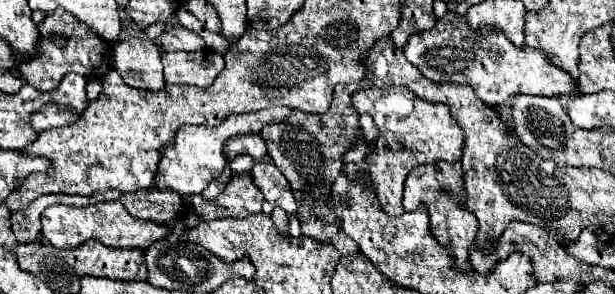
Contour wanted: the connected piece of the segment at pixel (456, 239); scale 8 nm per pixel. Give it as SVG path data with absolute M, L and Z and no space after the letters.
M462 161L428 163L424 167L414 167L408 173L408 179L404 185L404 203L402 205L406 211L414 211L422 203L426 203L428 215L430 215L430 227L432 227L432 233L436 235L436 239L442 245L450 247L450 251L456 259L456 267L460 271L472 271L472 263L468 259L468 249L476 241L476 217L472 215L472 211L464 211L464 207L456 207L456 199L448 199L448 195L444 195L444 191L440 191L440 187L452 187L452 191L460 191L460 183L464 183Z

